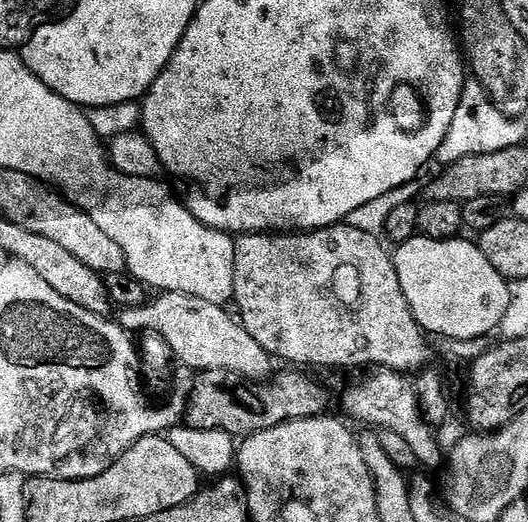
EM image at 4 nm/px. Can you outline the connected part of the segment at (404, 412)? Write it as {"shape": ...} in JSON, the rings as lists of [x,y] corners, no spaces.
{"shape":[[[378,370],[370,379],[365,379],[362,383],[357,383],[341,399],[341,407],[345,410],[344,418],[358,419],[361,423],[366,423],[369,427],[375,427],[380,431],[394,431],[402,435],[407,441],[412,453],[417,458],[421,467],[442,466],[443,451],[433,440],[434,432],[421,415],[417,406],[417,389],[412,382],[408,383],[404,374],[396,371]]]}

